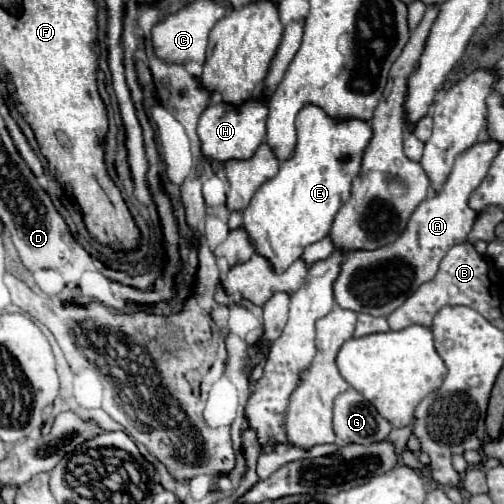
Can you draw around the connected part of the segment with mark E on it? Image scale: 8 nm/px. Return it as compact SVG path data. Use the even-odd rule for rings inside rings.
M306 106L296 116L296 132L298 142L294 156L282 162L278 174L264 182L248 208L244 210L244 228L250 232L250 240L254 240L254 252L266 256L270 264L274 264L274 272L284 272L294 260L298 260L306 246L320 242L330 232L330 222L334 220L338 208L350 198L350 186L354 176L360 170L362 152L372 136L368 122L362 120L332 120L318 106Z

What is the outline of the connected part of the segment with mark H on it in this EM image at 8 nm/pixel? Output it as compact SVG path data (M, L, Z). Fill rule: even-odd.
M252 98L242 106L234 108L230 104L216 104L204 110L198 122L198 136L202 142L202 156L210 162L226 162L226 160L250 160L258 146L266 136L266 118L268 108L260 98Z

